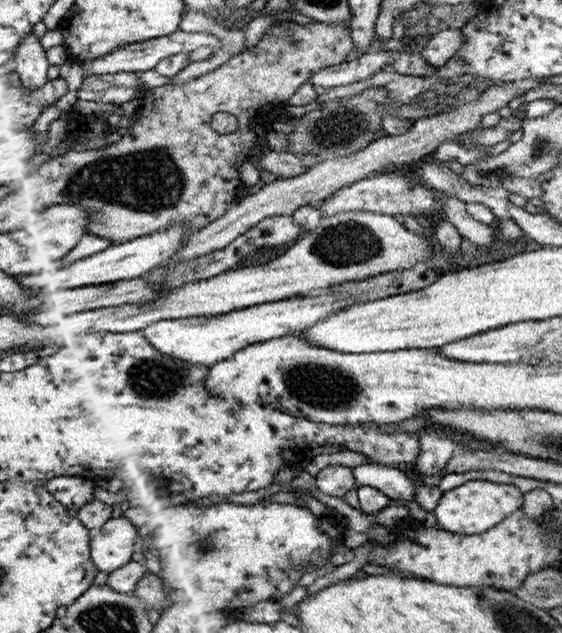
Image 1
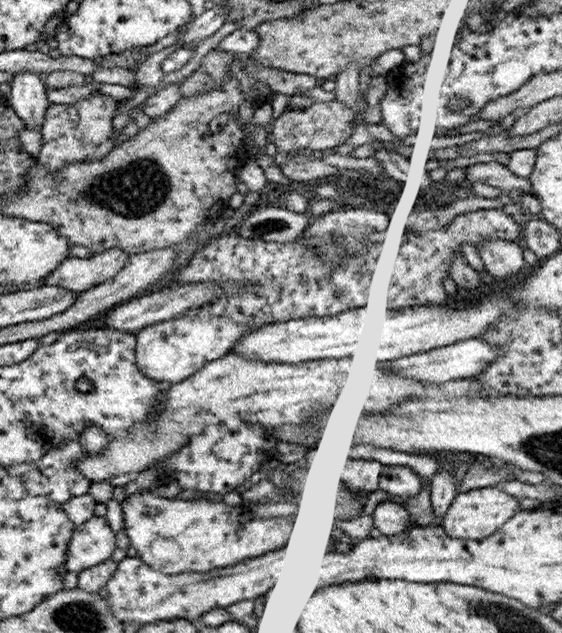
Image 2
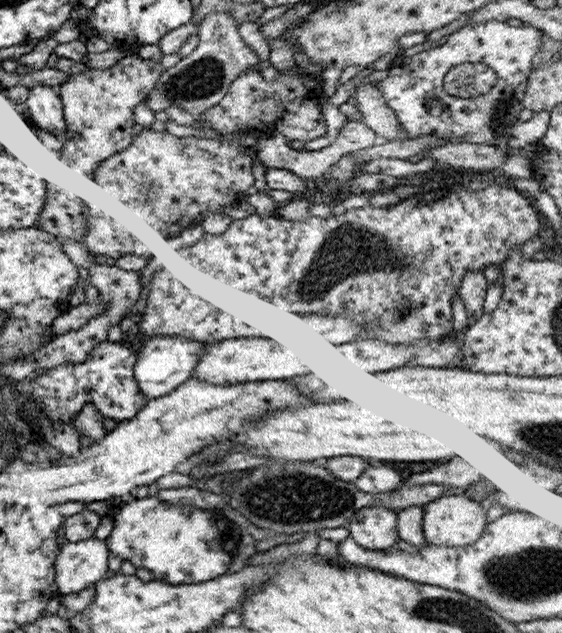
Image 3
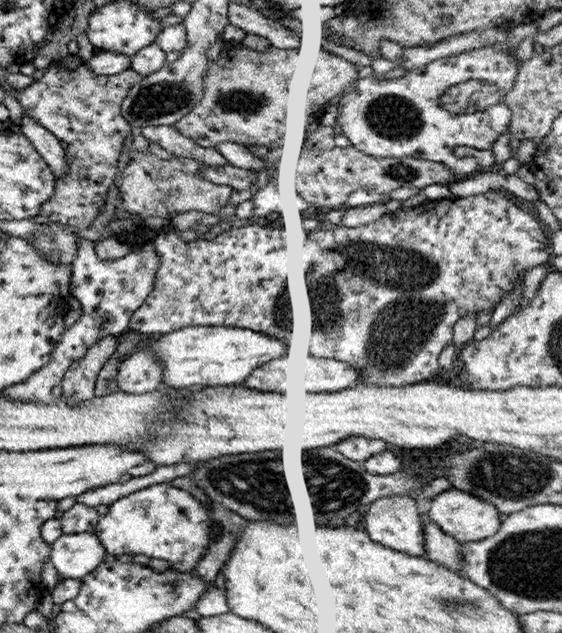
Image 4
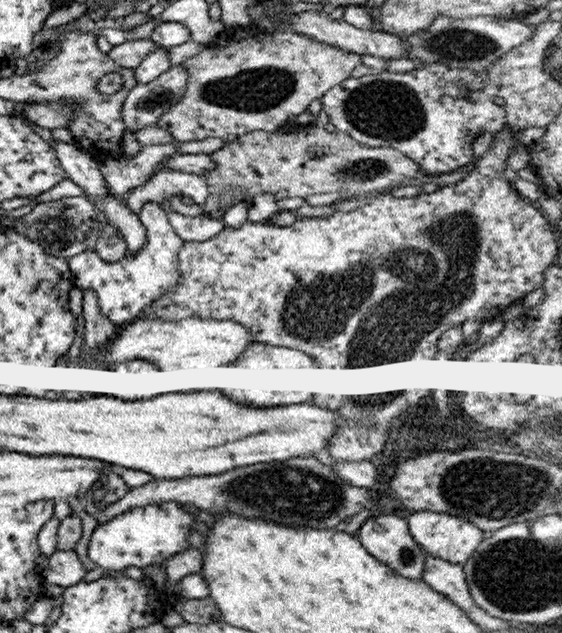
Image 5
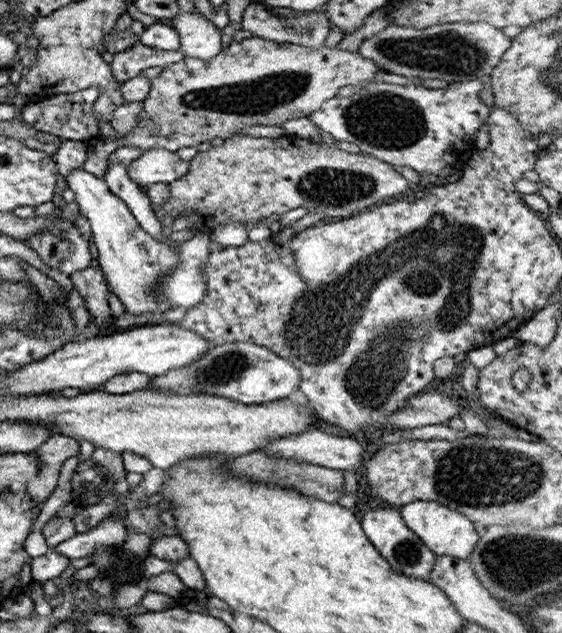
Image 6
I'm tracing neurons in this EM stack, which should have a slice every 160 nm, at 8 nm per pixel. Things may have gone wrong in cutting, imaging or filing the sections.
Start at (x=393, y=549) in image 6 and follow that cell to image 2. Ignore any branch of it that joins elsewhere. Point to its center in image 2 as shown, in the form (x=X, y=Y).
(x=388, y=519)

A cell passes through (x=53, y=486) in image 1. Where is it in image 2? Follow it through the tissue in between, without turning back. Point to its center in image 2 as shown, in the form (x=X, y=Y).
(x=60, y=482)

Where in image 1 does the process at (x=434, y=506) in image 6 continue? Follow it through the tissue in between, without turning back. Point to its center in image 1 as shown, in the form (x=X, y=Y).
(x=475, y=507)

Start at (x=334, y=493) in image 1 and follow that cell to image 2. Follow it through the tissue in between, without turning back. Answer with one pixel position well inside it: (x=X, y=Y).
(x=359, y=476)

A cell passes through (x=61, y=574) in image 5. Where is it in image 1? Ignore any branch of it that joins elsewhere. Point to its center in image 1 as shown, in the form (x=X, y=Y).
(x=111, y=547)

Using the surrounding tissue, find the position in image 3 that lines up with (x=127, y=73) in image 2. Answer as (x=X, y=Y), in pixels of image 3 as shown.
(x=139, y=65)

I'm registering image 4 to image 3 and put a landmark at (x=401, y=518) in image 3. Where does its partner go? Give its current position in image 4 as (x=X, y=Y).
(x=418, y=508)

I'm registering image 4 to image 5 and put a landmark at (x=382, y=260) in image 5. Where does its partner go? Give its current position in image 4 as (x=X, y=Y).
(x=390, y=269)

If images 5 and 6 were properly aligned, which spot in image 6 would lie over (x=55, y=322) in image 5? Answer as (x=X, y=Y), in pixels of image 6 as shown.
(x=54, y=335)

